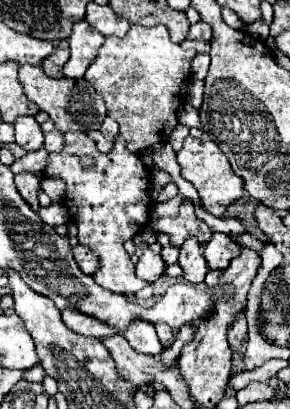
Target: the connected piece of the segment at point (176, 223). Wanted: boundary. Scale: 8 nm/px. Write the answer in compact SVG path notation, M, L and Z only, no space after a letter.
M184 200L180 206L180 214L178 218L158 218L154 224L156 230L162 230L170 236L170 242L180 248L184 244L184 240L188 240L190 236L194 236L202 246L210 242L212 230L208 228L208 224L204 220L198 220L194 214L194 206L190 200Z

